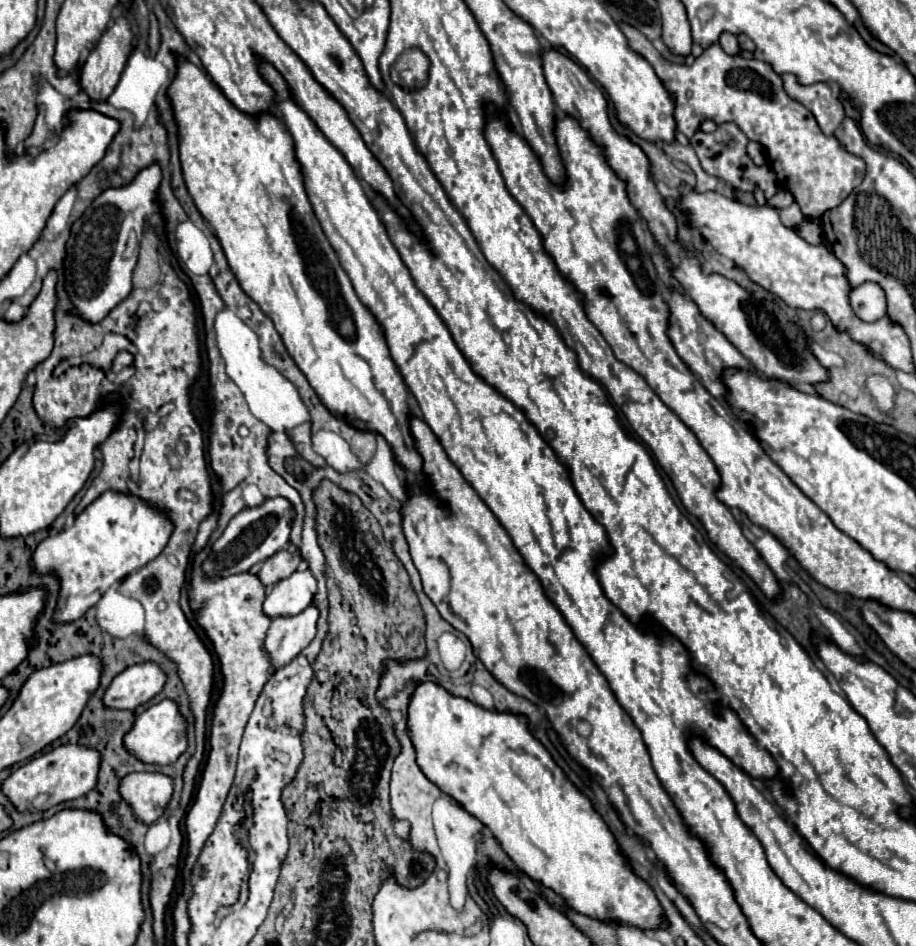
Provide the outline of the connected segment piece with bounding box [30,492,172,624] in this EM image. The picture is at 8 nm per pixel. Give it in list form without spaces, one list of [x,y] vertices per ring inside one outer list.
[[[104,492],[76,516],[68,530],[44,538],[30,556],[34,572],[52,574],[60,582],[52,620],[68,624],[82,618],[112,584],[154,560],[164,550],[170,534],[172,524],[168,524],[168,518],[162,512],[148,508],[148,504],[136,500],[136,496]]]

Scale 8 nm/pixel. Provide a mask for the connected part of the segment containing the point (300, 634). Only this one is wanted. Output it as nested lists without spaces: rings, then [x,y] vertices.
[[[308,606],[300,616],[288,616],[274,620],[264,638],[264,650],[268,652],[272,670],[284,668],[294,660],[302,648],[306,648],[316,634],[318,610]]]

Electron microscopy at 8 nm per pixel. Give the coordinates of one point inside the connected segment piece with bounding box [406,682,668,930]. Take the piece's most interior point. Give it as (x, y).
(488, 761)

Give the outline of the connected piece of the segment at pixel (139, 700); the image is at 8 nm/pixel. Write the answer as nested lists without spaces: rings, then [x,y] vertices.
[[[136,664],[120,672],[102,696],[106,708],[134,710],[164,688],[164,672],[156,664]]]

